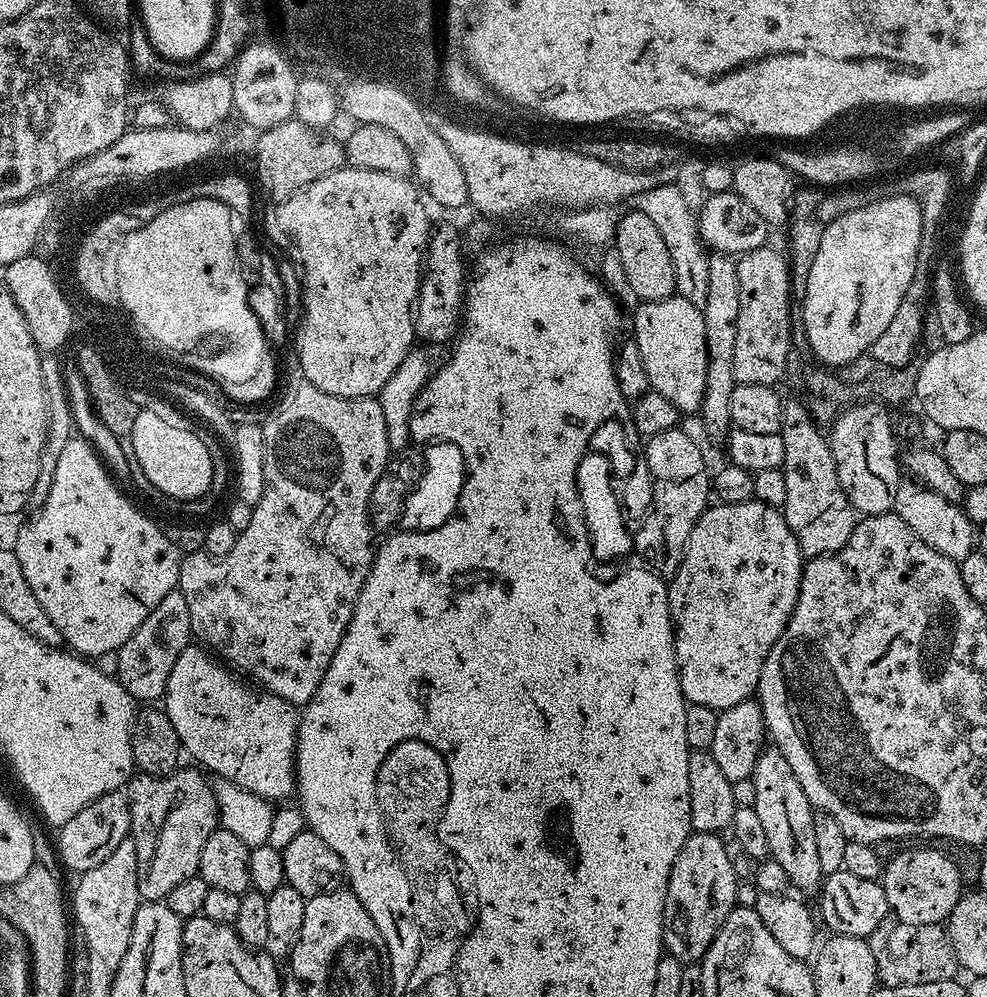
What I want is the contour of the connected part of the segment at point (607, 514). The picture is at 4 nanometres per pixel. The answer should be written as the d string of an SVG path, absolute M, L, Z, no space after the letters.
M586 452L579 462L575 482L579 501L582 502L583 518L593 559L598 562L612 562L624 557L628 552L630 554L634 548L634 536L631 529L628 530L626 512L617 487L616 490L614 488L615 481L610 470L610 462L593 452Z

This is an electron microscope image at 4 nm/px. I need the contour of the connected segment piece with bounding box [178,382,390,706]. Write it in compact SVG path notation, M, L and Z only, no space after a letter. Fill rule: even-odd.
M300 382L300 385L285 398L284 405L268 421L263 421L262 427L264 429L264 489L262 498L257 504L252 505L250 526L246 526L246 530L242 530L237 535L234 550L230 550L230 554L215 557L209 556L203 550L187 553L180 561L178 590L186 598L186 606L190 610L192 635L201 645L207 646L217 657L227 661L233 669L241 668L236 670L243 673L245 677L253 676L248 678L255 681L263 691L273 692L275 696L286 702L303 706L310 702L310 698L314 698L330 666L330 658L334 658L334 650L338 650L338 642L342 642L342 634L346 634L346 626L350 626L350 618L354 614L358 594L370 574L374 555L374 543L372 544L374 529L368 517L368 503L370 490L374 490L374 482L378 482L382 470L390 459L390 449L386 442L386 418L382 415L379 399L370 396L338 398L334 394L326 394L326 390L318 390L318 386Z

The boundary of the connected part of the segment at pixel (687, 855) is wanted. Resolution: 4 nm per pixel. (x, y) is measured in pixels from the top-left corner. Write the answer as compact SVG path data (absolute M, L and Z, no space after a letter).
M693 832L674 858L664 906L664 947L667 955L681 962L703 960L722 922L737 907L738 876L724 838L714 832Z

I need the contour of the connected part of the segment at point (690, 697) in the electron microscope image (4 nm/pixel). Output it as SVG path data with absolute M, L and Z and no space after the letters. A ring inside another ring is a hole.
M755 498L742 502L741 504L713 503L698 518L694 530L690 530L690 538L686 542L686 550L678 570L667 581L668 605L672 615L672 626L674 629L674 643L676 645L676 665L680 671L680 685L682 694L688 704L698 706L710 706L717 710L723 710L730 706L738 706L738 702L749 699L755 693L762 666L782 630L788 625L790 614L798 602L798 590L800 589L800 573L803 572L806 560L800 555L800 547L790 530L790 526L784 521L784 514L781 509L772 508L769 504L763 504Z

